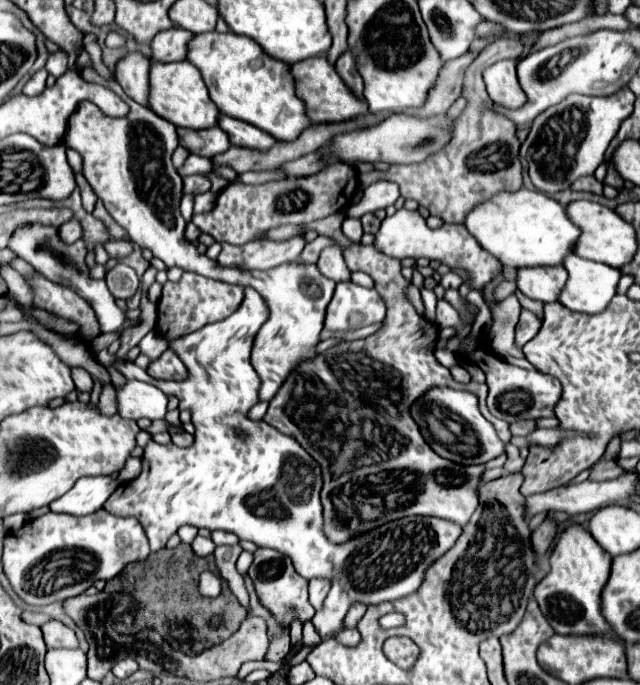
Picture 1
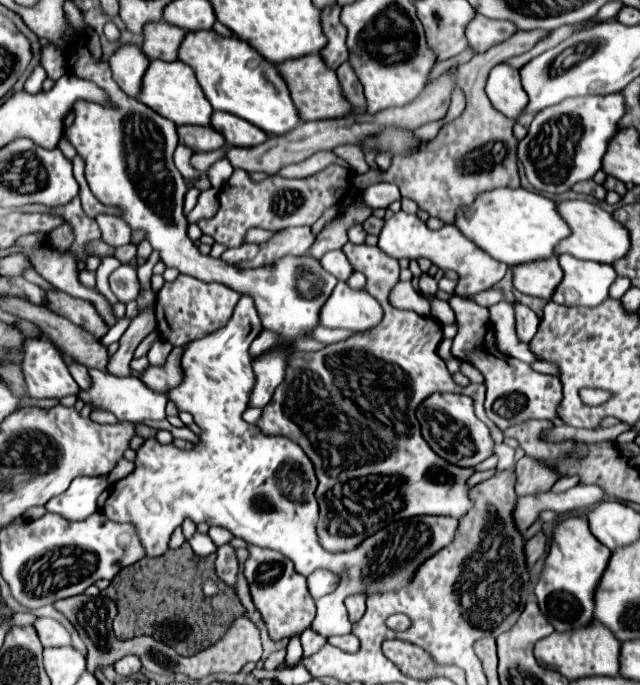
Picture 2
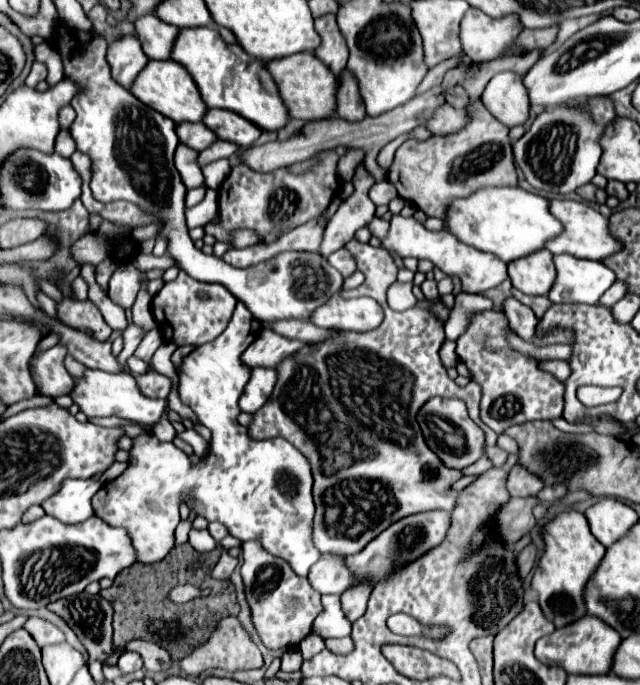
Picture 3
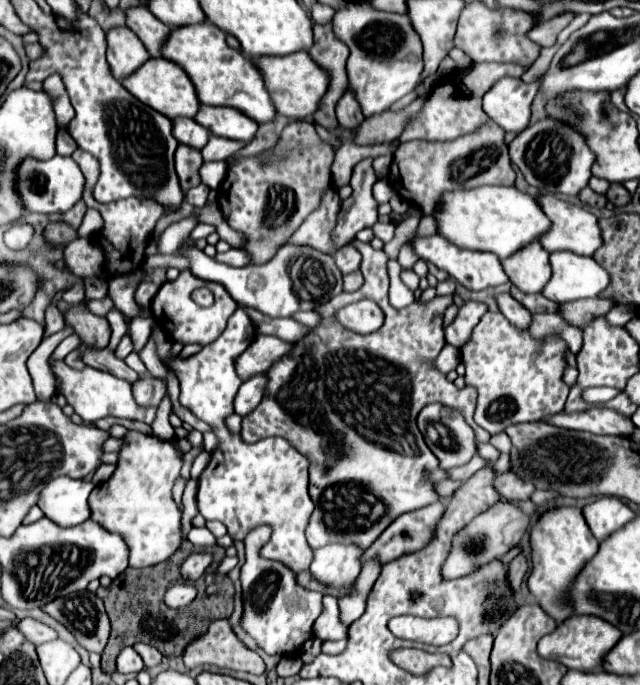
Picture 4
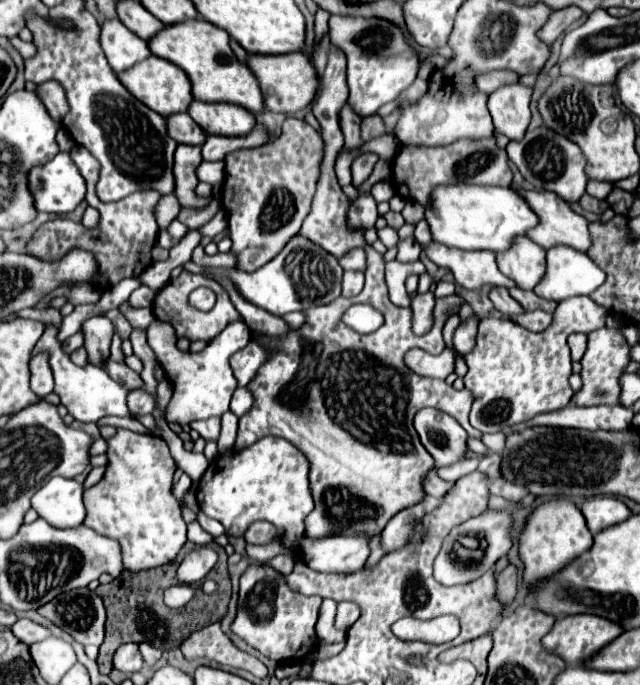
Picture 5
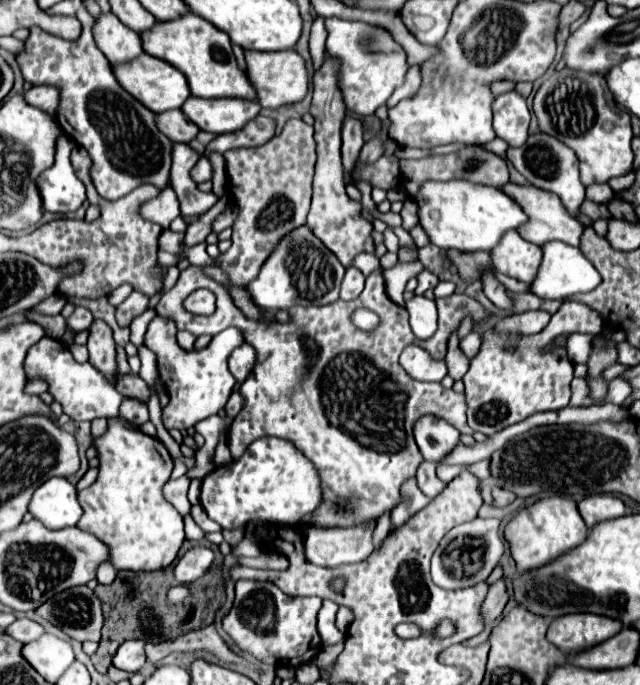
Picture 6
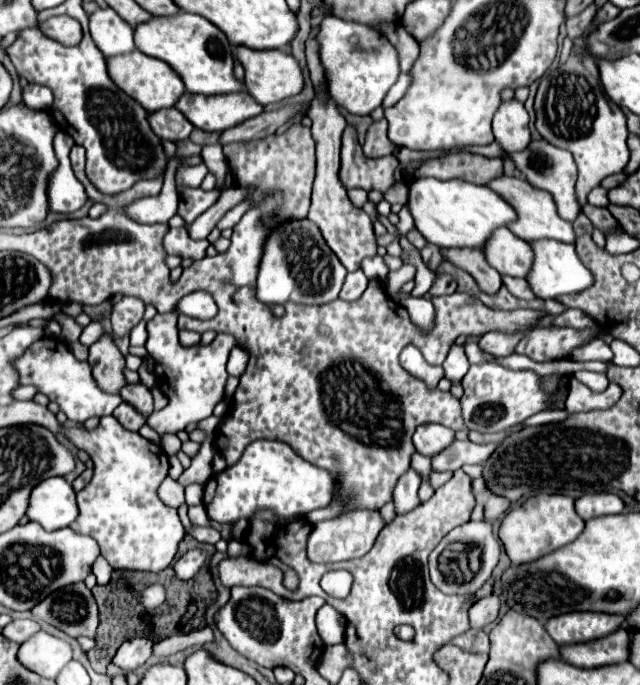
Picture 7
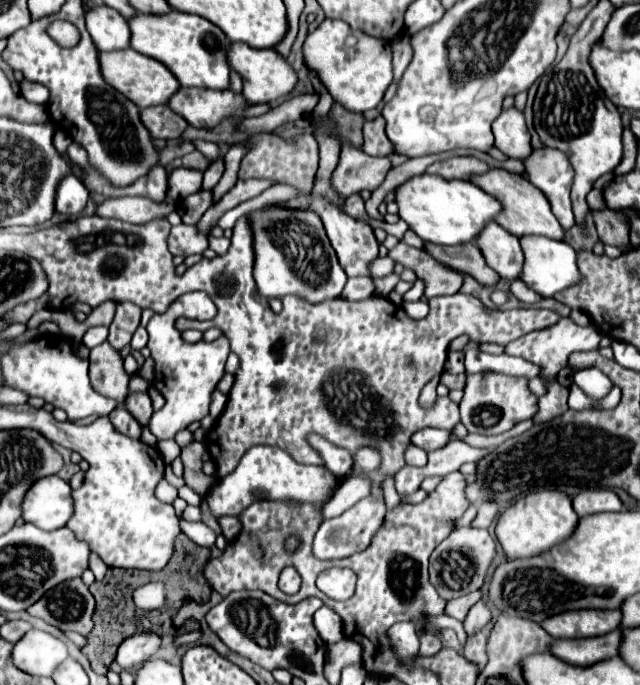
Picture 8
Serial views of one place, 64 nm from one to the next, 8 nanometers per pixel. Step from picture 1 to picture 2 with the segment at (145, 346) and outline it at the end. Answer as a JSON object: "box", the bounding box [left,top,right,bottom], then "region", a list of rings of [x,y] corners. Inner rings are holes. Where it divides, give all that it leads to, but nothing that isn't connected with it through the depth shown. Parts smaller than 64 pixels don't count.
{"box":[148,340,173,366],"region":[[[160,340],[154,342],[148,350],[148,361],[150,365],[161,366],[166,361],[168,352],[171,352],[173,346],[170,342]]]}

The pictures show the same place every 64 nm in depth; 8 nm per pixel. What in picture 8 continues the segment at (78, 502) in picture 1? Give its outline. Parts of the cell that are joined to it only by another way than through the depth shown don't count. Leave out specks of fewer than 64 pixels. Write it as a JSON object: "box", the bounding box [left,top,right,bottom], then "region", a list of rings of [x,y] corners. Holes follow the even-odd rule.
{"box":[22,476,74,530],"region":[[[48,476],[32,484],[24,498],[22,518],[42,530],[56,530],[66,526],[72,518],[74,502],[72,488],[60,476]]]}

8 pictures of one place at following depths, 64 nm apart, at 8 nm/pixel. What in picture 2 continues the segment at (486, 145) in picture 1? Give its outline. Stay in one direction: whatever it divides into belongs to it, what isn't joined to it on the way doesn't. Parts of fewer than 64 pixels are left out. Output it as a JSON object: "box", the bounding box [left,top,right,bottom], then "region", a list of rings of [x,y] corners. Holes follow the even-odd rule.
{"box":[354,32,548,224],"region":[[[516,32],[508,40],[492,46],[482,54],[476,54],[470,62],[462,64],[456,72],[458,88],[466,96],[466,108],[462,116],[446,124],[434,138],[436,144],[432,144],[432,148],[424,148],[420,156],[408,156],[408,160],[404,160],[404,156],[396,156],[396,160],[392,160],[392,166],[386,172],[370,170],[366,174],[354,174],[354,186],[358,190],[364,190],[376,182],[392,182],[400,188],[402,198],[414,200],[422,210],[426,210],[430,216],[440,218],[446,224],[454,224],[458,210],[472,204],[482,192],[490,192],[502,186],[520,188],[516,158],[518,140],[512,134],[516,122],[502,116],[490,104],[484,92],[484,84],[492,66],[528,52],[546,34],[548,32]]]}

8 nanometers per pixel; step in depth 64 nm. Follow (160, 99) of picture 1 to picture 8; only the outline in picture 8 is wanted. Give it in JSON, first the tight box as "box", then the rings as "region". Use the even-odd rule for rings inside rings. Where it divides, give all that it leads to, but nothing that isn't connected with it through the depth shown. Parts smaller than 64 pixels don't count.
{"box":[100,48,180,110],"region":[[[132,48],[128,52],[100,52],[100,64],[104,78],[124,96],[128,96],[140,110],[150,106],[162,106],[168,104],[168,100],[178,92],[180,82],[176,76],[158,60],[144,56]]]}

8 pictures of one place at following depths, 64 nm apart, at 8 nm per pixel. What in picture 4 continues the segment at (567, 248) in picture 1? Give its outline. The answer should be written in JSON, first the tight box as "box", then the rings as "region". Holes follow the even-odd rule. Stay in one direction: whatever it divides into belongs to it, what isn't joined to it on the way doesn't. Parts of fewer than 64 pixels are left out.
{"box":[436,186,552,260],"region":[[[480,186],[468,192],[448,192],[440,212],[436,212],[436,220],[438,232],[444,238],[454,240],[460,248],[494,252],[500,260],[538,242],[538,238],[552,228],[540,202],[526,192],[520,192],[516,186]]]}

